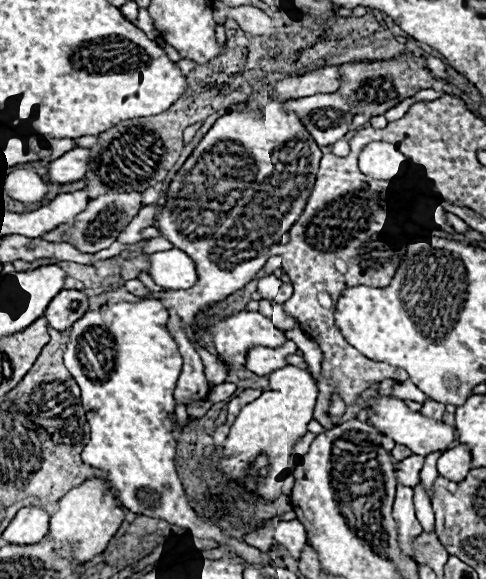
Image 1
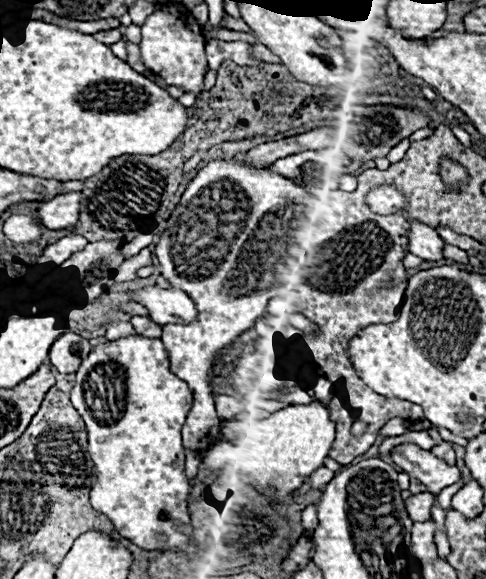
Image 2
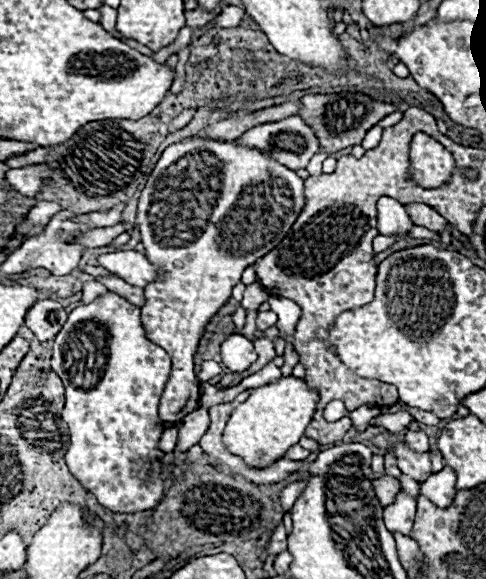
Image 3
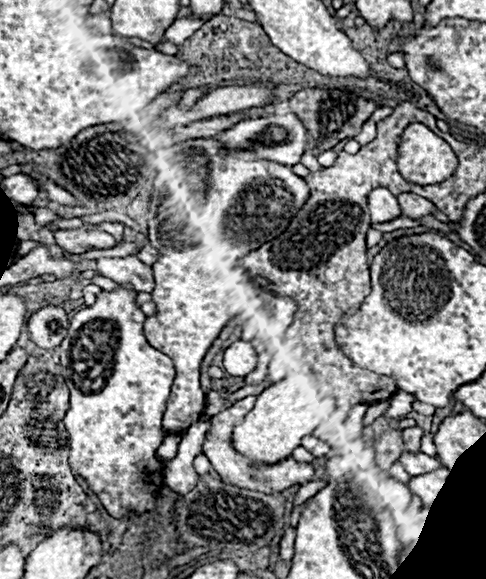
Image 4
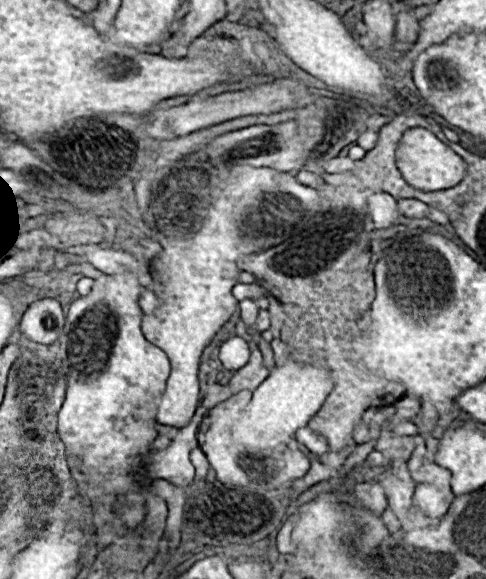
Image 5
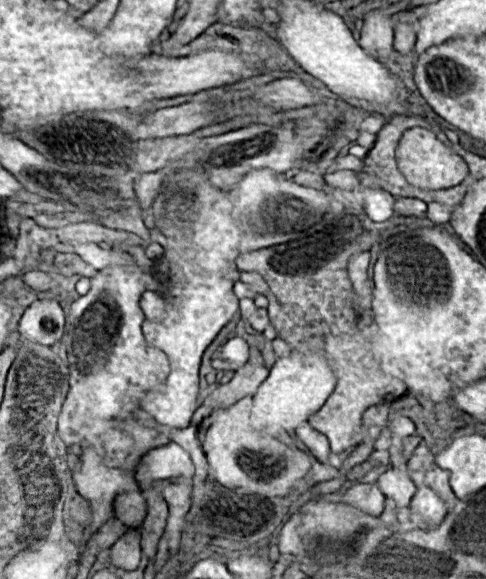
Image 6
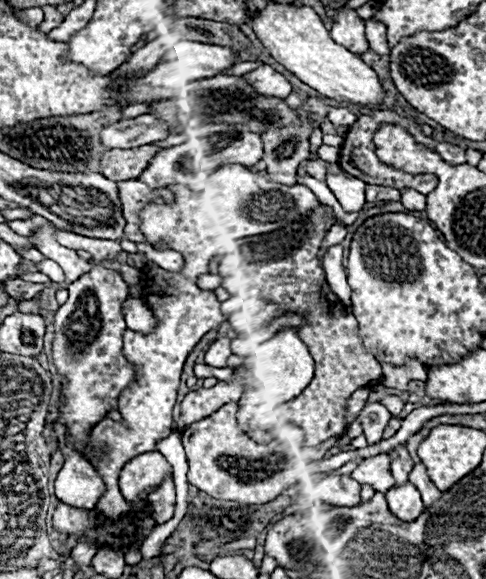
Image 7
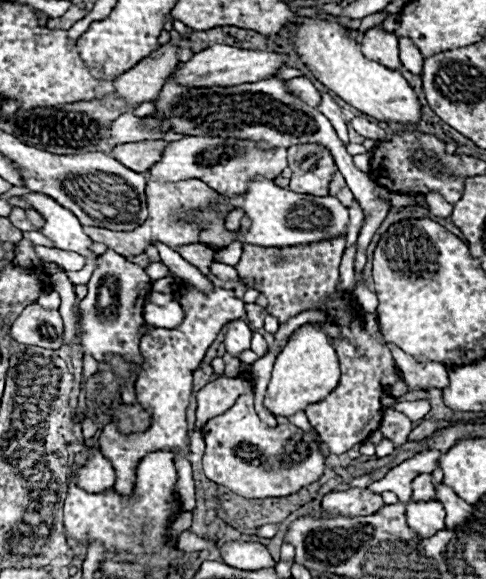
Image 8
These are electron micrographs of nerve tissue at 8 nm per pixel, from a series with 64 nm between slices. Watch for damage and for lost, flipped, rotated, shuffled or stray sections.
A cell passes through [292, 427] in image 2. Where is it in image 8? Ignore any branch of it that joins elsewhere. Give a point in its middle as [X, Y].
[307, 370]

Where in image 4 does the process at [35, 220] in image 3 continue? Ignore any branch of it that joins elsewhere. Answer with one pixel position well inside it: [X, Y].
[43, 217]

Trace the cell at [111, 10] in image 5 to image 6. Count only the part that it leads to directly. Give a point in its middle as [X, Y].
[100, 16]

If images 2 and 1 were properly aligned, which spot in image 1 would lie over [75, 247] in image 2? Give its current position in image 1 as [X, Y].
[74, 205]

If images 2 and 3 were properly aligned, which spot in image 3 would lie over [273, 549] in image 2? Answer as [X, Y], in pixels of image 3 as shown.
[247, 532]

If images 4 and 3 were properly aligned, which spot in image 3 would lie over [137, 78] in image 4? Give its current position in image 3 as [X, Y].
[143, 83]

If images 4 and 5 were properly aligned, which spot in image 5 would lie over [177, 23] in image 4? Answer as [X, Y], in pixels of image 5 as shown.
[181, 30]

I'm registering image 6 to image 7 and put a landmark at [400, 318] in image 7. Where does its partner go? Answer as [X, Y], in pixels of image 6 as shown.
[424, 329]

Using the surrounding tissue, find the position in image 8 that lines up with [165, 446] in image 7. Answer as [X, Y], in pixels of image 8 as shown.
[183, 439]

